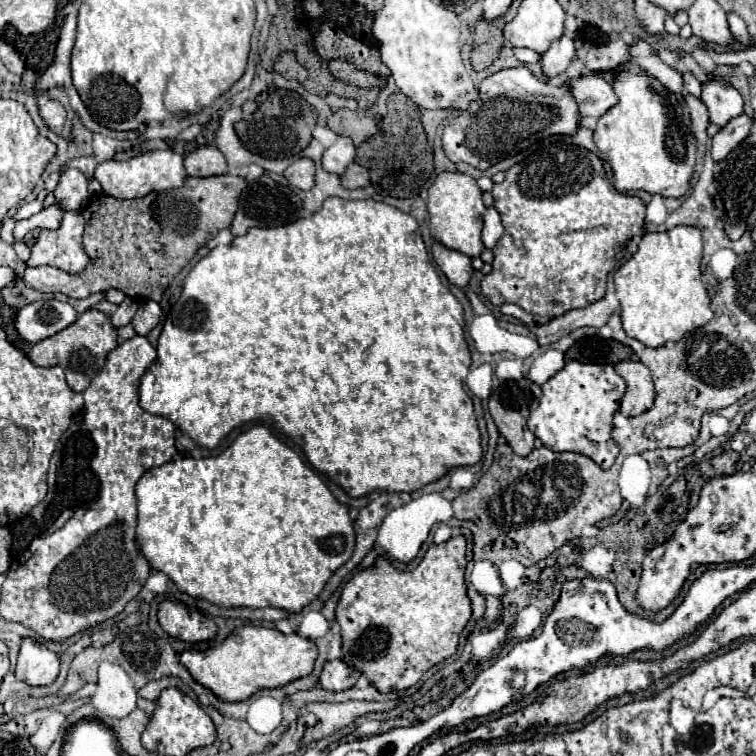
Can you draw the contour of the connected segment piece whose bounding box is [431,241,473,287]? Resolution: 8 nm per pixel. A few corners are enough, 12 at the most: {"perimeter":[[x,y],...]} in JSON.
{"perimeter":[[433,243],[435,263],[451,285],[465,287],[473,267],[459,251]]}

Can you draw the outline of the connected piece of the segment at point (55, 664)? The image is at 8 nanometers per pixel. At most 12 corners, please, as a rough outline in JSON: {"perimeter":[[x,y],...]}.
{"perimeter":[[39,639],[21,641],[15,677],[49,685],[59,655]]}

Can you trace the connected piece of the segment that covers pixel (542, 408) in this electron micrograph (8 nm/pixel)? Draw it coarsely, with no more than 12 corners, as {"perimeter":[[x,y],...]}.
{"perimeter":[[567,361],[527,425],[551,451],[609,469],[625,381]]}

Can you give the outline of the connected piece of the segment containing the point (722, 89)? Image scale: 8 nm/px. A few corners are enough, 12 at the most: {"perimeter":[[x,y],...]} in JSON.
{"perimeter":[[719,77],[701,83],[711,123],[743,113],[741,93]]}

